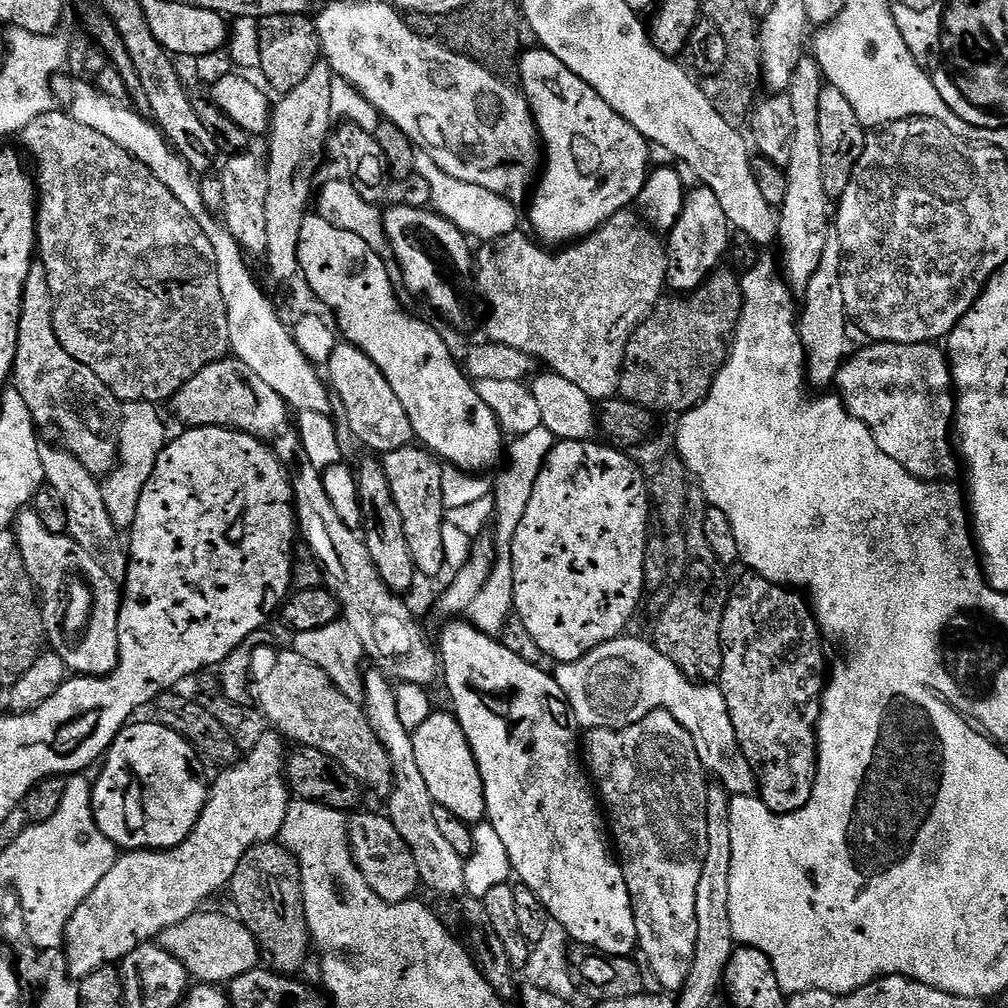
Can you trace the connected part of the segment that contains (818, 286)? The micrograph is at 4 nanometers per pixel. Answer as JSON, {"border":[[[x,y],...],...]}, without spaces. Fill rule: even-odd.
{"border":[[[813,271],[803,285],[804,305],[798,308],[796,321],[796,335],[798,348],[802,353],[803,363],[806,365],[806,380],[809,385],[824,388],[833,383],[836,373],[846,359],[844,347],[848,344],[848,328],[844,309],[836,295],[838,292],[838,276],[835,271]],[[845,324],[845,325],[844,325]],[[848,327],[848,328],[847,328]]]}

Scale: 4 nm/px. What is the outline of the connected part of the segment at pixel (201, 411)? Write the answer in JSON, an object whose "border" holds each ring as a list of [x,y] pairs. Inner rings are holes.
{"border":[[[231,359],[219,360],[207,364],[201,372],[195,372],[181,388],[177,388],[176,395],[170,401],[170,407],[188,428],[229,428],[233,432],[245,432],[248,436],[270,441],[271,436],[278,435],[287,426],[290,407],[282,397],[267,386],[262,386],[257,391],[253,381]]]}

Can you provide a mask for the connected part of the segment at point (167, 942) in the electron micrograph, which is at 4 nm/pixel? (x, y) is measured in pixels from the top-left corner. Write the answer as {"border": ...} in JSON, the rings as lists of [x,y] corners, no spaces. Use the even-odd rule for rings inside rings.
{"border":[[[205,910],[188,916],[182,922],[165,928],[158,937],[158,944],[167,955],[188,974],[193,981],[204,986],[224,986],[232,979],[232,928],[220,916],[211,916]]]}

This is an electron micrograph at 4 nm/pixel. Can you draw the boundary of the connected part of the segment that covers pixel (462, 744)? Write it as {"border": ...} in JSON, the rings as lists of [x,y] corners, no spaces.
{"border":[[[433,711],[426,722],[415,729],[412,740],[413,769],[435,805],[466,824],[473,824],[485,817],[484,789],[477,764],[469,750],[461,726],[449,711]]]}

